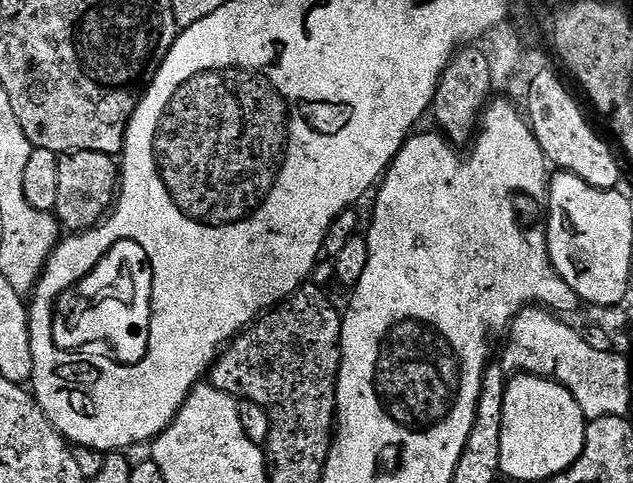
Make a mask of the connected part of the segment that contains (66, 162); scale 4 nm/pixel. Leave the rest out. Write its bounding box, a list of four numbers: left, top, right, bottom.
[53,150,121,232]

